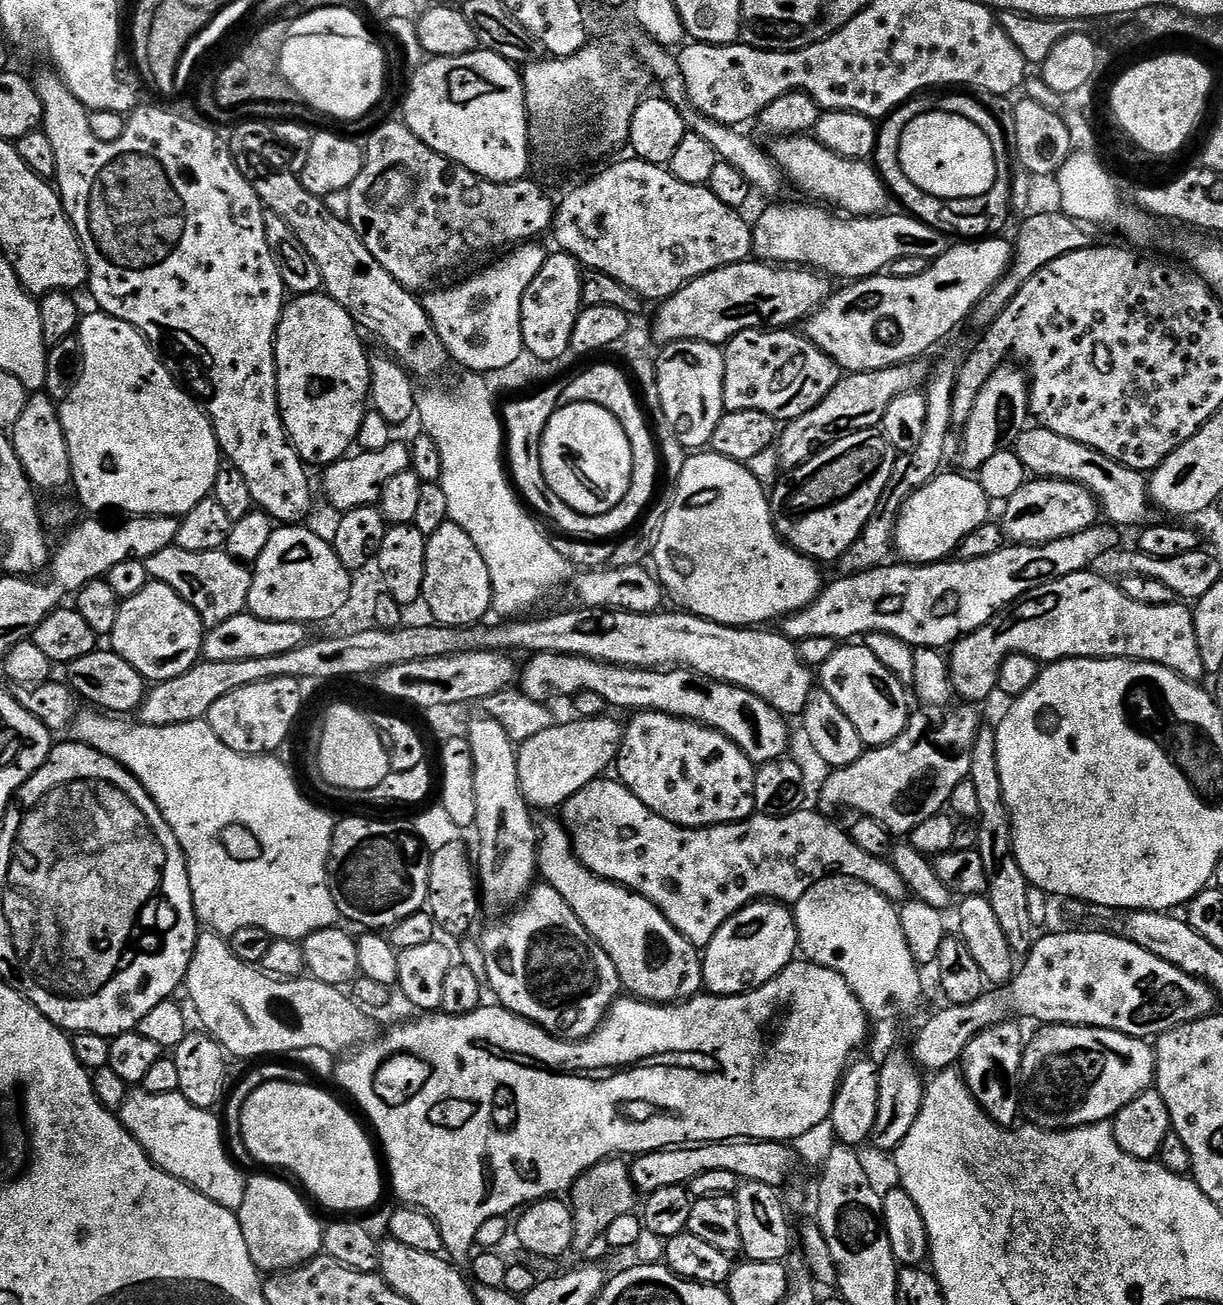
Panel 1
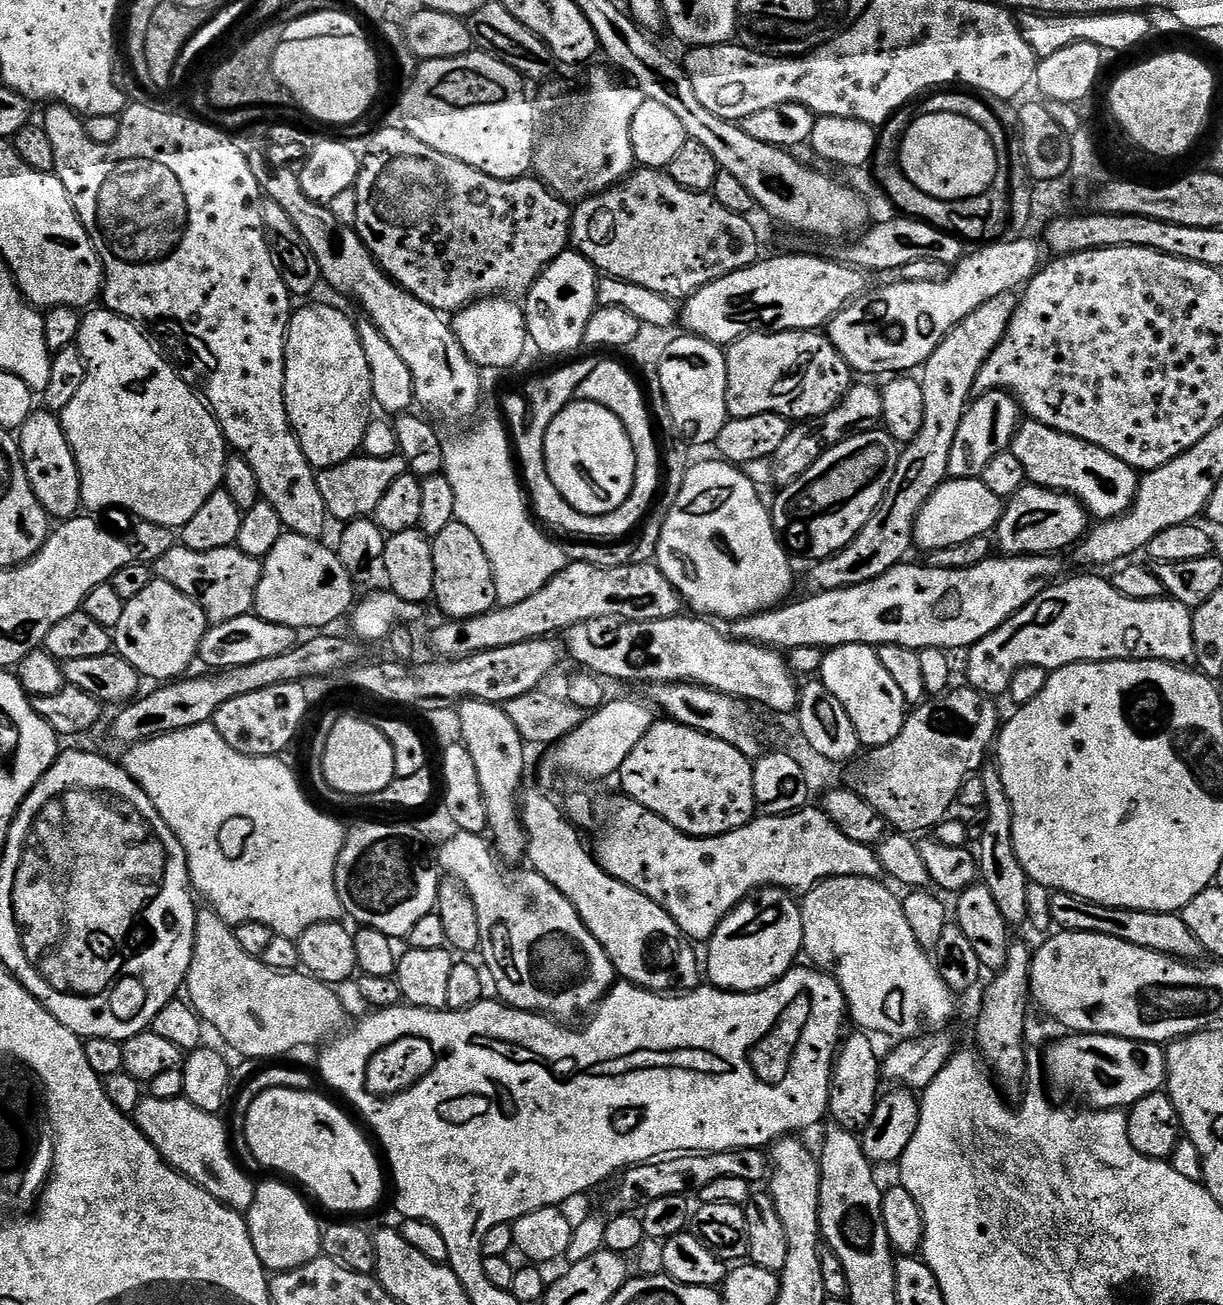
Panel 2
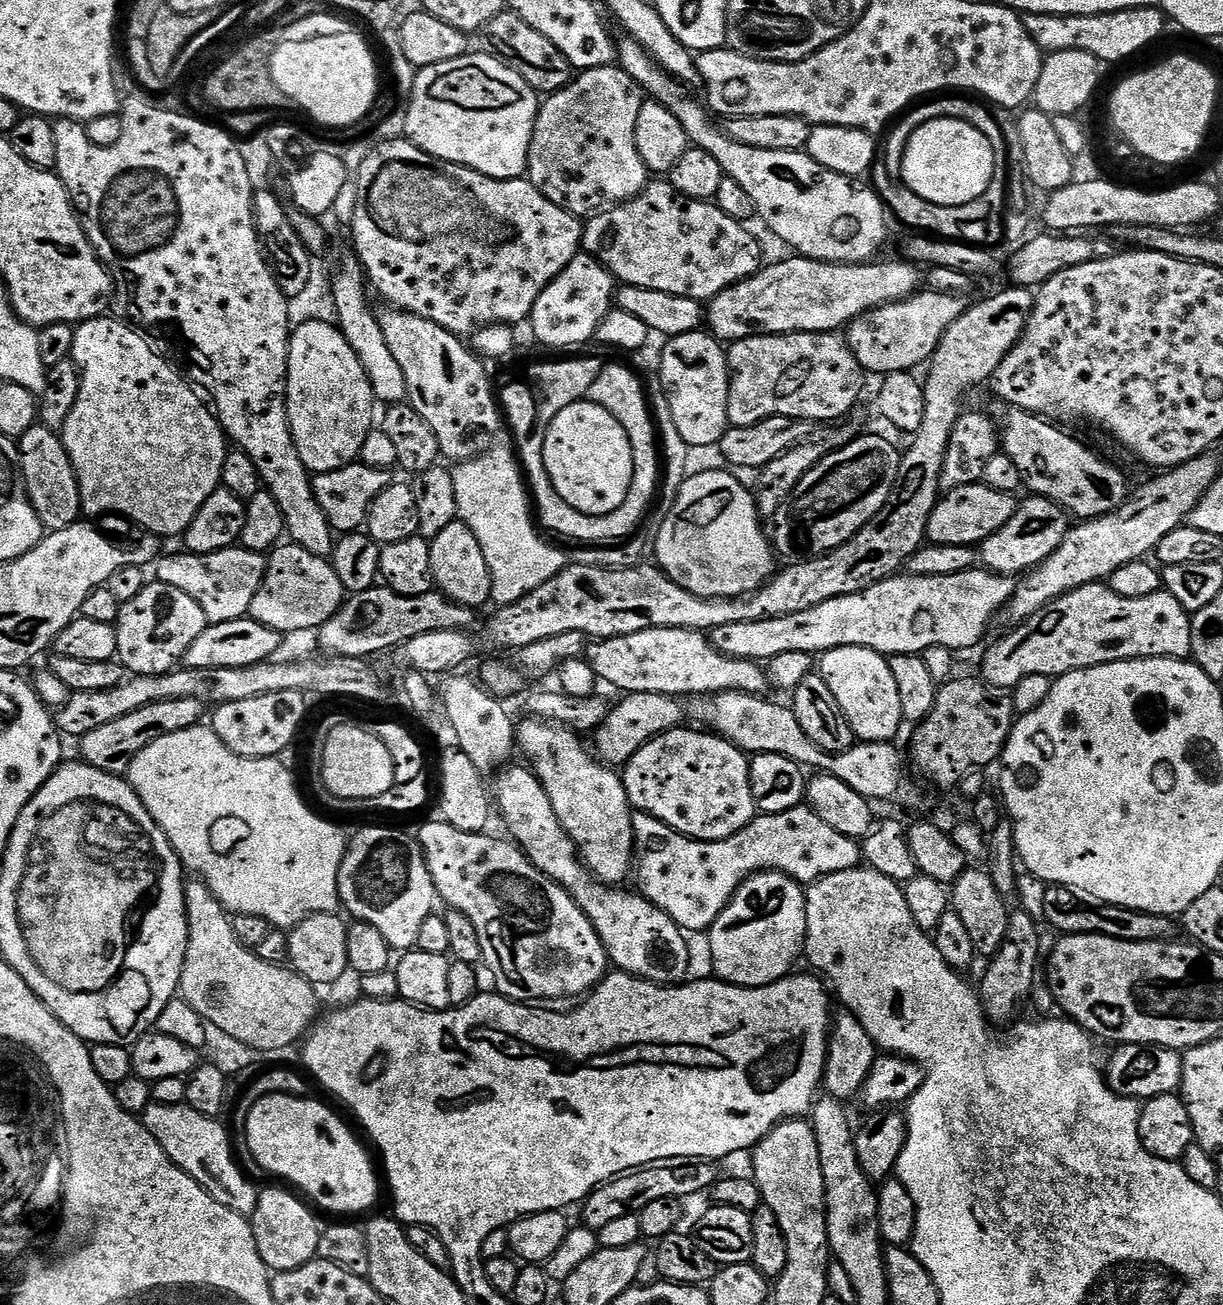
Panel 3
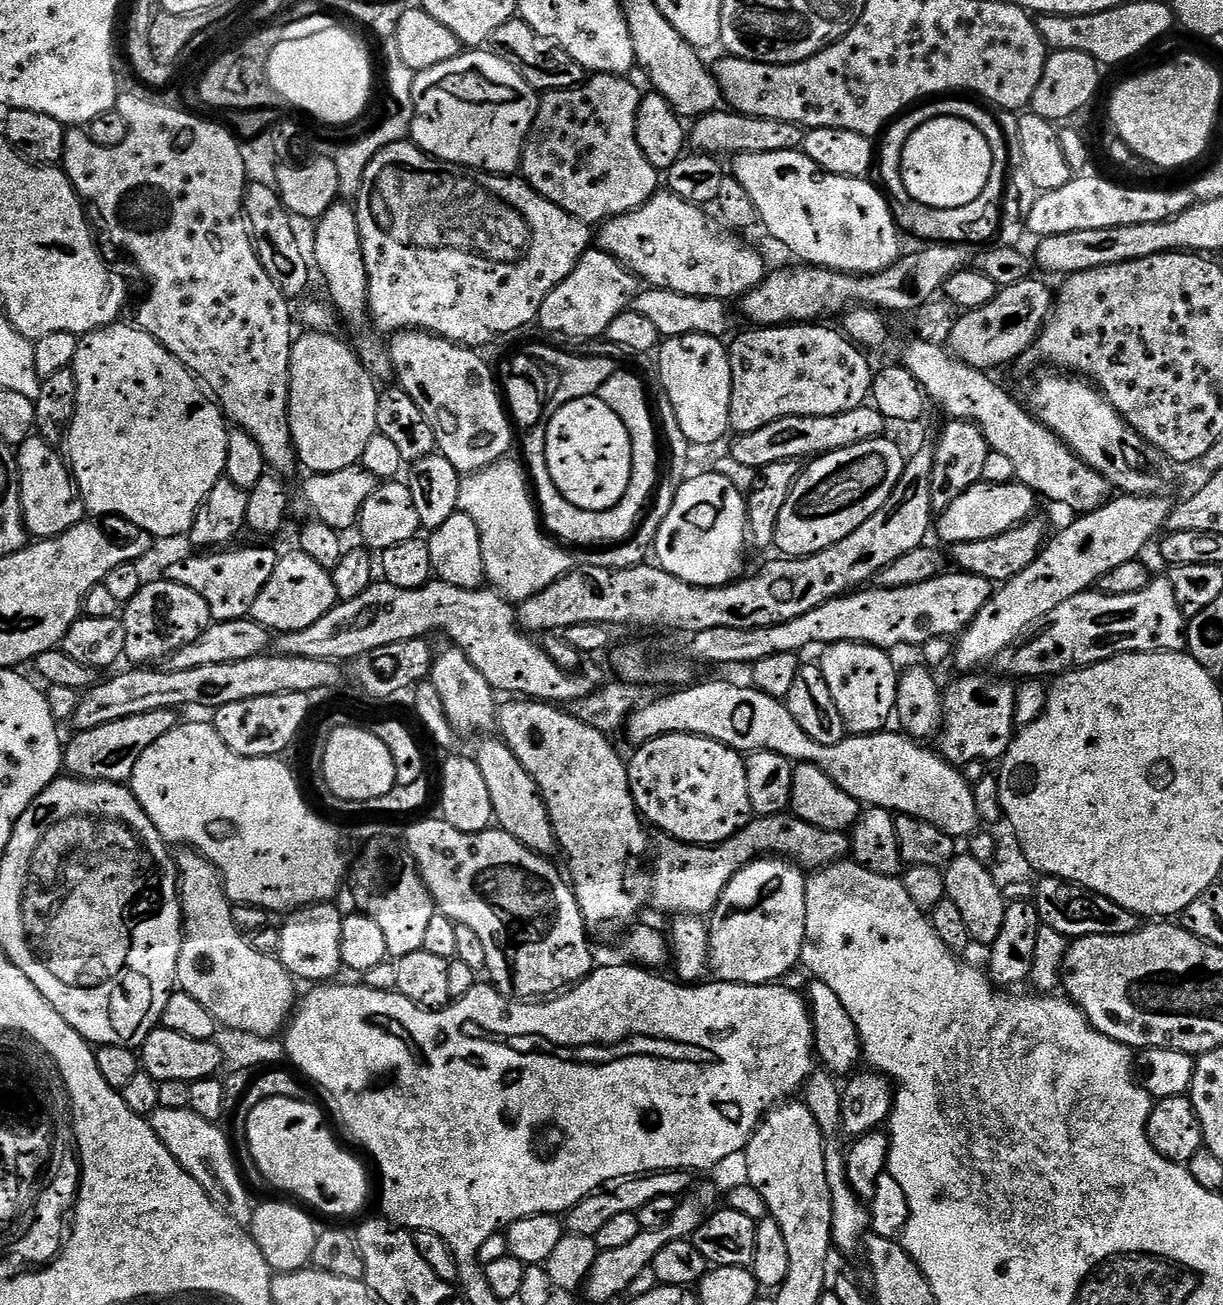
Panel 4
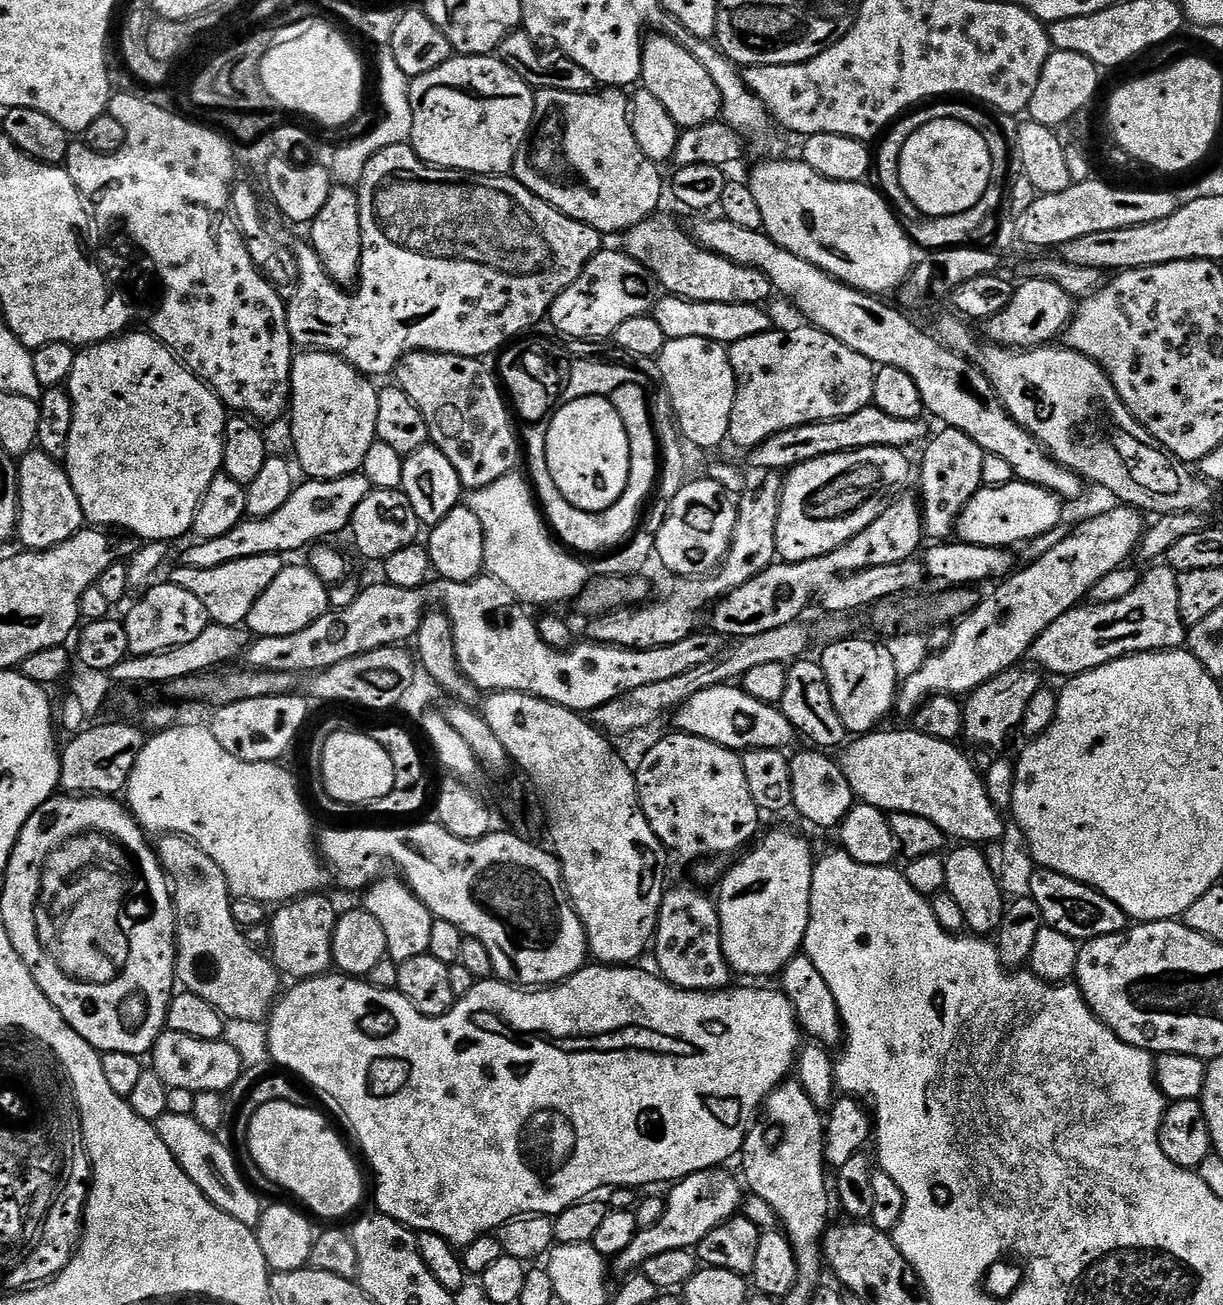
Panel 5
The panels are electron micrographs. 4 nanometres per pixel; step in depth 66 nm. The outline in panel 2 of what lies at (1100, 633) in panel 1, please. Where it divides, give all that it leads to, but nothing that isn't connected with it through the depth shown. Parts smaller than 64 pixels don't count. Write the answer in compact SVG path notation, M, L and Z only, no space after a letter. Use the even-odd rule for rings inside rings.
M1072 576L1069 580L1061 579L1059 582L1049 583L1044 591L1039 592L1033 600L1024 607L1018 609L1012 617L1006 622L1002 622L1002 626L998 626L998 630L994 630L990 634L986 634L986 638L982 638L978 643L973 644L967 649L968 656L968 680L967 687L977 688L983 696L991 696L1000 698L1007 693L1012 675L1018 670L1022 670L1026 666L1038 666L1039 668L1047 668L1055 670L1065 668L1071 664L1101 664L1104 660L1161 660L1167 664L1178 664L1181 666L1191 665L1194 661L1194 630L1192 629L1192 613L1193 609L1187 608L1182 602L1171 598L1161 598L1159 600L1135 600L1134 598L1126 598L1126 594L1118 594L1118 590L1112 585L1111 579L1100 576Z

